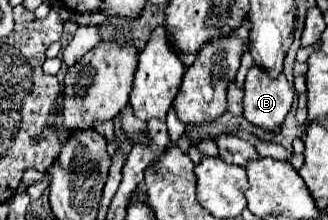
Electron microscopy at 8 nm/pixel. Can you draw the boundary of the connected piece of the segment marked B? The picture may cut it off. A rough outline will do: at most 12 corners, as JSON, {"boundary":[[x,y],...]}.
{"boundary":[[251,66],[245,118],[277,130],[291,110],[285,74]]}

